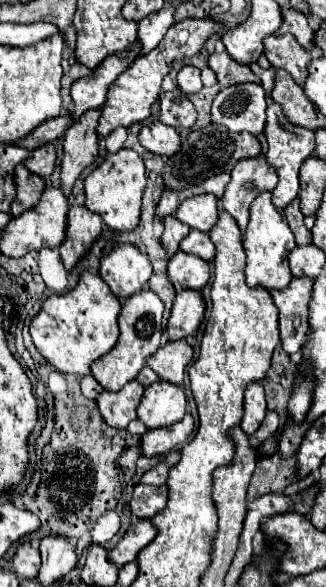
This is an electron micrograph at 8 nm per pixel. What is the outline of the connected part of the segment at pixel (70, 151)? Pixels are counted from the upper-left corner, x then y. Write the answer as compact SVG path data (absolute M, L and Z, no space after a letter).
M100 108L86 112L80 120L76 120L64 136L64 158L62 158L62 192L70 196L72 184L80 176L80 172L96 162L98 158L98 132L96 124L100 118Z

